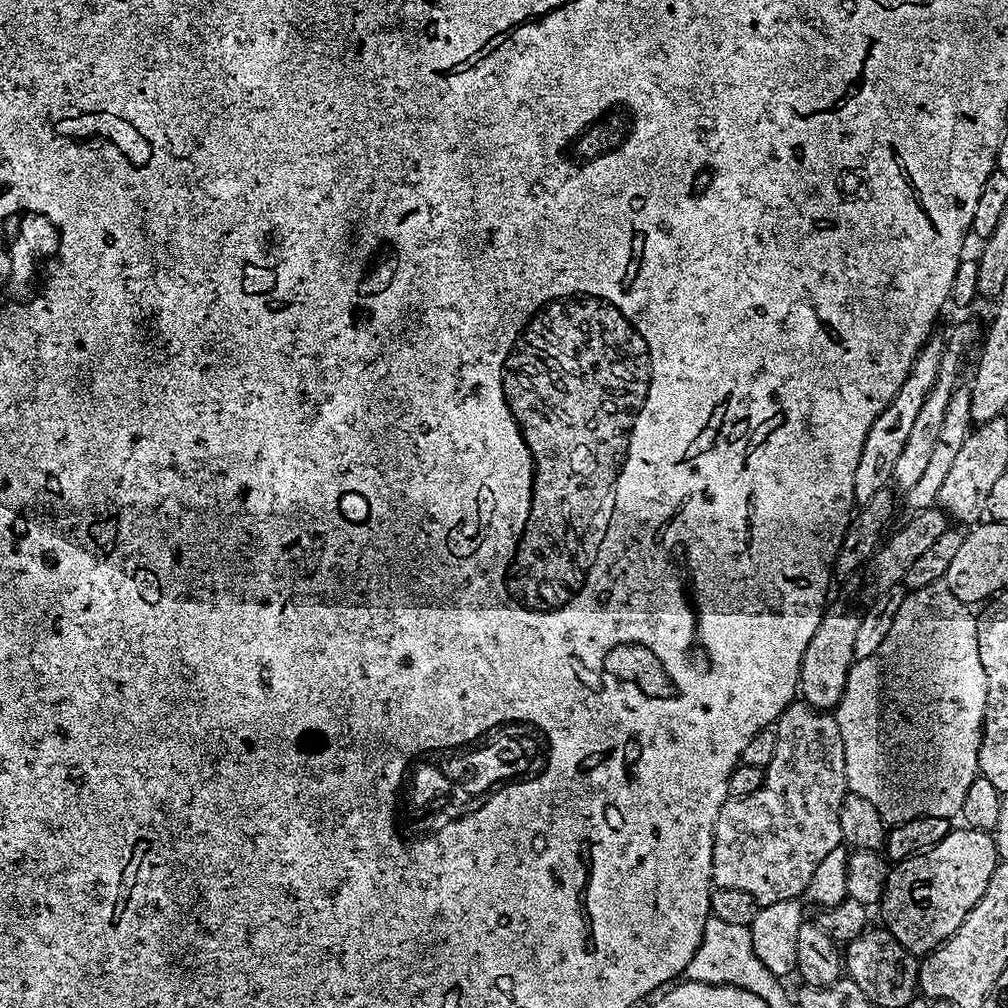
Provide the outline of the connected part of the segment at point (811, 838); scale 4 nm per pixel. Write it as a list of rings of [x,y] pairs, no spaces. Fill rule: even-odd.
[[[793,702],[776,720],[774,758],[764,771],[764,783],[752,794],[724,801],[714,826],[712,847],[712,883],[716,888],[746,890],[757,905],[786,902],[803,897],[819,862],[830,850],[841,847],[844,835],[838,822],[838,810],[848,795],[846,754],[842,730],[831,711]]]

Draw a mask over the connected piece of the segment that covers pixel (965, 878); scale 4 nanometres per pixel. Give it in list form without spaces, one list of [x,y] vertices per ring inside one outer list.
[[[967,826],[957,827],[949,832],[946,838],[942,838],[938,846],[918,856],[911,856],[908,860],[899,861],[889,871],[882,899],[883,927],[908,952],[913,954],[933,952],[943,940],[949,940],[956,933],[958,926],[964,924],[970,910],[974,910],[974,906],[982,898],[997,863],[996,842],[992,832],[983,832]]]

